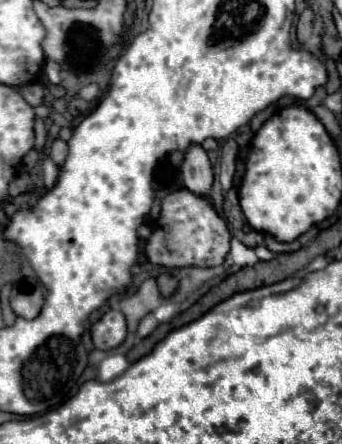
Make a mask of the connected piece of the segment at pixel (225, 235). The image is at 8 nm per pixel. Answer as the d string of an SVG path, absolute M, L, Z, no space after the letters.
M177 190L163 198L161 216L157 228L147 240L147 258L153 264L165 268L185 268L185 266L219 266L229 252L229 228L217 216L209 198L199 198L189 190Z

